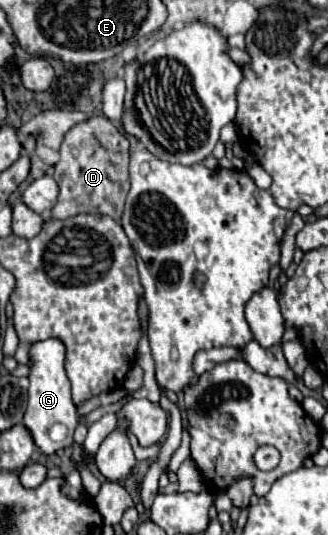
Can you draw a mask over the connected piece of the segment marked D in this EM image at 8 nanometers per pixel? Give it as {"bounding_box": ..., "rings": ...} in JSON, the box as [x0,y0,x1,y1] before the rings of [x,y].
{"bounding_box":[52,117,128,221],"rings":[[[90,117],[72,127],[62,141],[60,161],[54,167],[54,179],[60,187],[60,195],[52,209],[52,217],[68,219],[80,213],[102,213],[120,221],[128,193],[128,149],[128,137],[104,117]]]}

